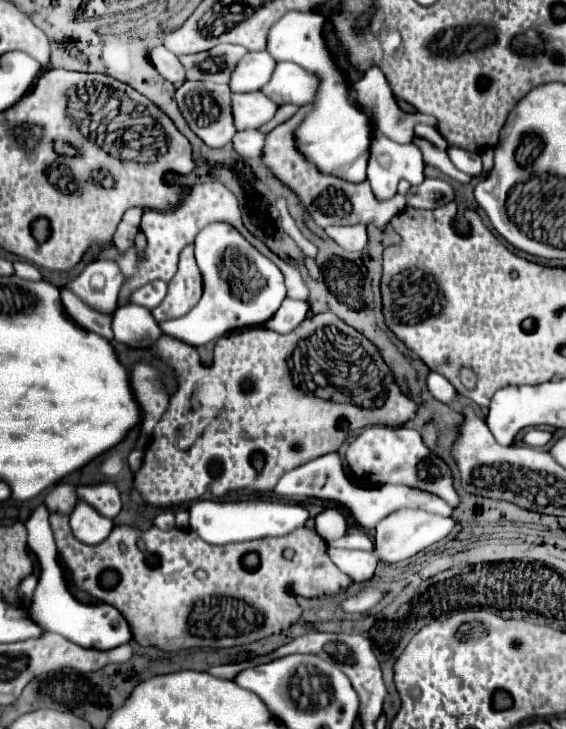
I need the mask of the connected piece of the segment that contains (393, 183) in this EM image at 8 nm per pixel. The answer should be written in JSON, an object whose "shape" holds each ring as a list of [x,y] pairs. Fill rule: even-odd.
{"shape":[[[374,131],[374,139],[370,143],[370,159],[368,159],[368,181],[372,185],[372,193],[378,201],[388,201],[398,193],[400,179],[406,179],[412,187],[420,185],[424,181],[424,159],[420,155],[420,149],[416,145],[400,145],[394,141],[384,141],[384,135],[380,131]]]}

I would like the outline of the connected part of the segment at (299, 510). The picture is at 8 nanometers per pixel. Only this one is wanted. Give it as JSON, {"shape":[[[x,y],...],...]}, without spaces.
{"shape":[[[194,501],[190,505],[190,527],[210,545],[228,545],[236,541],[252,541],[262,537],[282,537],[306,525],[310,511],[296,503],[284,501],[246,501],[246,503],[218,503]]]}

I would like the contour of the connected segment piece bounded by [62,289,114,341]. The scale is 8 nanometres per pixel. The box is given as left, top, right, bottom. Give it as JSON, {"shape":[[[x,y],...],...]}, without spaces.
{"shape":[[[62,289],[62,303],[64,303],[64,309],[68,311],[68,315],[80,325],[84,327],[86,331],[92,331],[92,333],[98,333],[102,335],[104,339],[112,340],[112,315],[102,315],[102,313],[96,313],[92,311],[88,305],[84,305],[72,291],[68,289]]]}

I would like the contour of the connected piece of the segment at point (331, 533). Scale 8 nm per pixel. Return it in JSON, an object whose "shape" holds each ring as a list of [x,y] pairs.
{"shape":[[[328,509],[316,515],[316,531],[324,541],[334,541],[346,533],[346,517],[340,509]]]}

